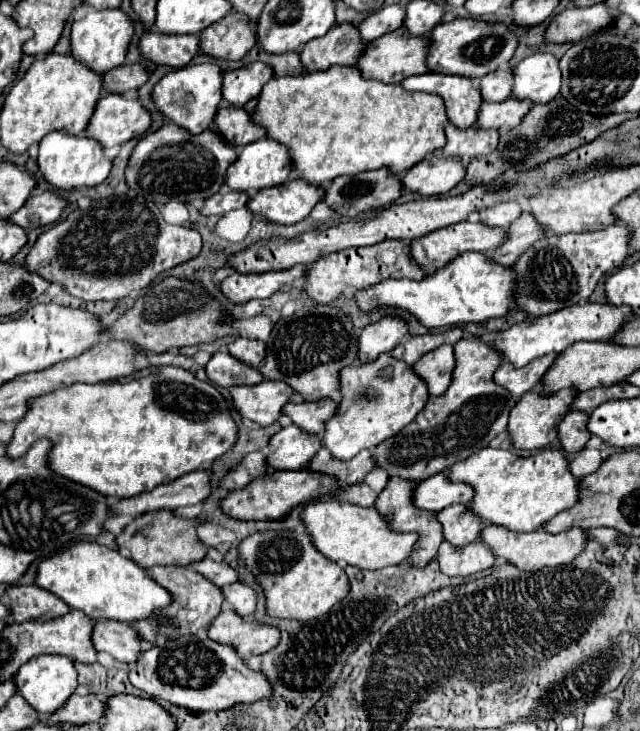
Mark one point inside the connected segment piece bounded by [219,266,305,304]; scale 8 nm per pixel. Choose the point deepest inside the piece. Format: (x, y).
(238, 288)

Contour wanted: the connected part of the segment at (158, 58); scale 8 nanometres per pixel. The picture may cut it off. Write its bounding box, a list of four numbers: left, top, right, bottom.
[141,28,199,68]

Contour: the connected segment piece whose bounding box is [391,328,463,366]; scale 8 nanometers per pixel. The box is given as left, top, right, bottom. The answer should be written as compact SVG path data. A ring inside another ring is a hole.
M449 328L443 332L435 332L435 334L425 334L425 336L405 336L393 350L391 356L395 360L403 360L409 366L415 364L423 354L439 348L441 344L457 344L463 336L461 328Z

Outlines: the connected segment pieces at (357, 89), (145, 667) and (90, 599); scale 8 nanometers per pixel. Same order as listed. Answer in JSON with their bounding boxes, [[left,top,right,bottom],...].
[[253,66,447,184],[129,632,273,712],[35,542,171,622]]

